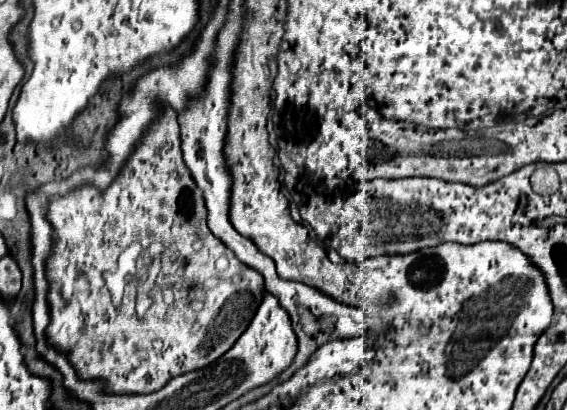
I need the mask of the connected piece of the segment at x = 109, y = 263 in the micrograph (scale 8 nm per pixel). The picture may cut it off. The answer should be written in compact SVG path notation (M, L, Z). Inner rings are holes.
M167 108L163 118L153 124L153 132L153 136L143 136L131 160L123 166L121 174L113 180L109 190L105 190L107 194L101 194L97 188L85 186L81 190L69 192L67 196L53 198L49 206L49 220L57 228L57 246L47 266L47 276L51 280L51 324L47 328L47 336L51 344L69 352L71 362L73 366L77 366L81 378L105 378L109 392L155 392L179 374L209 366L221 354L225 354L249 326L263 292L261 274L239 262L237 256L221 240L217 240L213 232L209 232L207 208L201 188L197 186L197 182L193 182L193 176L189 174L185 160L181 158L181 138L177 134L175 110ZM149 238L173 242L173 252L163 252L165 262L161 262L161 272L149 292L153 304L143 314L143 318L139 318L135 310L135 286L131 282L131 276L125 276L125 292L119 308L111 300L105 276L117 270L117 258L129 244L143 244ZM171 256L173 262L183 260L193 268L191 286L177 288L175 304L167 304L167 300L163 298L163 288L167 288L169 264L173 264L169 262Z

